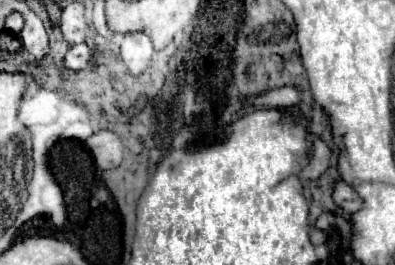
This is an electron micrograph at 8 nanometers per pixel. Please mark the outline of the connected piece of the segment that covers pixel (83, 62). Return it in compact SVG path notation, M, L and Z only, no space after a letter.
M74 44L72 48L68 48L68 52L64 54L64 66L72 68L72 70L84 70L90 66L92 62L92 48L88 44Z

